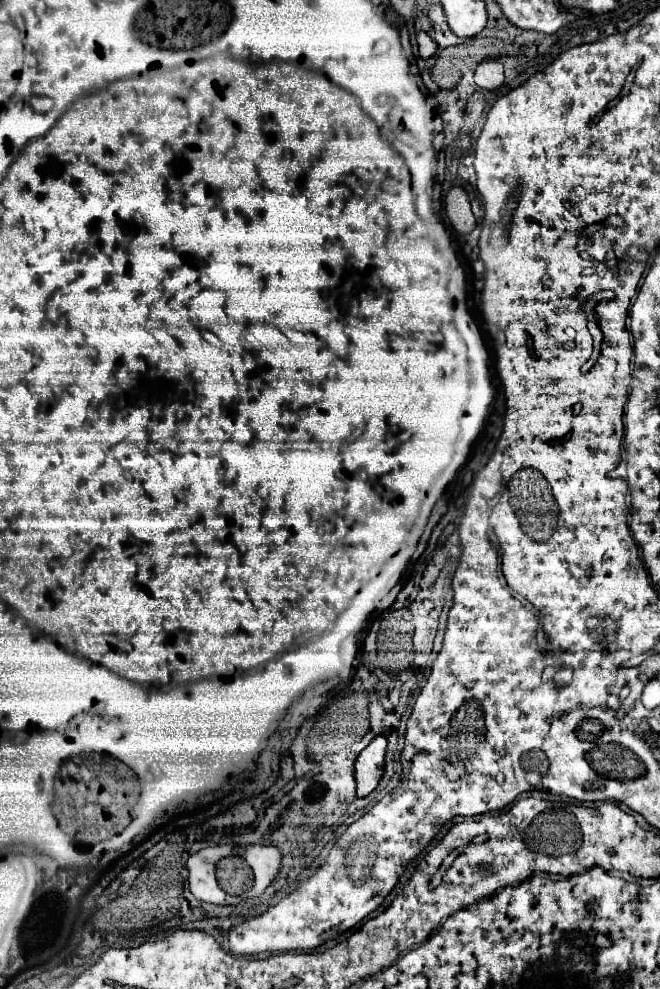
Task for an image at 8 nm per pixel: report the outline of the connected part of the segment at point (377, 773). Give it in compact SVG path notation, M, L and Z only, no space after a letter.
M378 735L374 741L358 755L356 759L356 785L358 797L366 797L372 793L384 773L384 753L386 753L386 737Z

